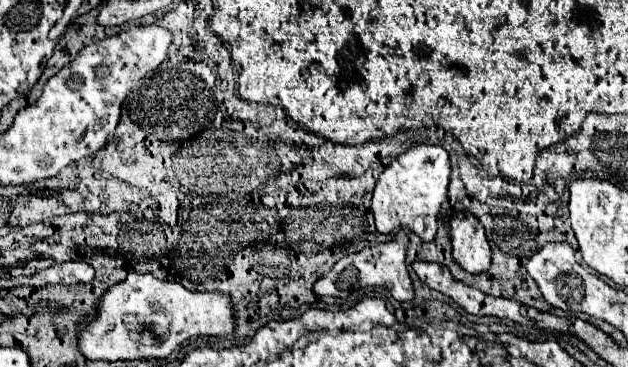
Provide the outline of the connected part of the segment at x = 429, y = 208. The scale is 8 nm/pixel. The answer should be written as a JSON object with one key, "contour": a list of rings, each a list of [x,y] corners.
{"contour":[[[417,144],[399,154],[379,176],[373,190],[371,212],[375,216],[377,230],[381,234],[391,234],[395,228],[407,226],[421,236],[423,242],[431,242],[437,234],[437,214],[447,198],[449,174],[449,156],[441,146]]]}

